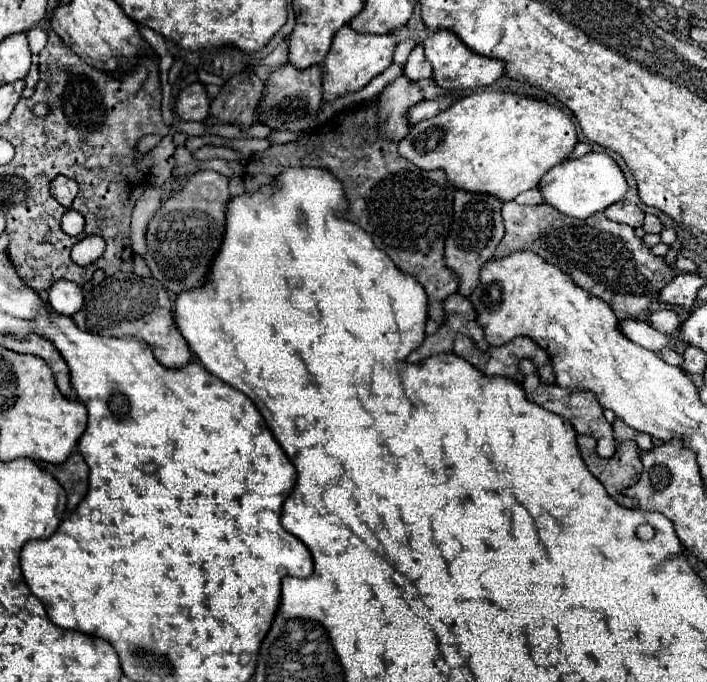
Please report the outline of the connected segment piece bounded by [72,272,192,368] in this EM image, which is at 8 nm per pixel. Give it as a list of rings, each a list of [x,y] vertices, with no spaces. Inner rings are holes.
[[[118,272],[116,276],[104,278],[102,284],[94,286],[86,296],[82,308],[72,316],[76,326],[100,334],[100,336],[134,336],[146,340],[156,360],[166,368],[182,368],[190,362],[192,354],[184,338],[174,326],[172,300],[166,288],[154,278],[140,278],[132,272]]]

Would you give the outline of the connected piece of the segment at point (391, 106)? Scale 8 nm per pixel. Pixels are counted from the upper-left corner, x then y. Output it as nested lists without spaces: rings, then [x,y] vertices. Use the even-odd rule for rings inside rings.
[[[406,76],[392,80],[380,94],[380,136],[402,140],[410,132],[408,108],[424,100],[416,82]]]

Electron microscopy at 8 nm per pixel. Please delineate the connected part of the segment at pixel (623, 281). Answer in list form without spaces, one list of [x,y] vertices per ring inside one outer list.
[[[504,202],[502,218],[506,234],[498,244],[496,258],[526,246],[568,272],[580,288],[608,302],[620,320],[638,320],[640,314],[650,310],[650,304],[660,296],[660,290],[678,274],[678,270],[672,268],[666,258],[656,256],[632,228],[608,220],[602,212],[592,214],[586,220],[576,220],[556,212],[550,204],[522,206]]]

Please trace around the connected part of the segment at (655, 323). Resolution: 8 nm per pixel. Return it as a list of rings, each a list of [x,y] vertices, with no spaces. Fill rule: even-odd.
[[[658,310],[658,312],[650,314],[648,320],[650,320],[652,328],[656,328],[658,332],[664,332],[664,334],[674,334],[680,328],[680,318],[672,310]]]

